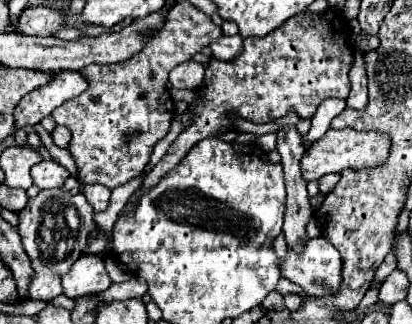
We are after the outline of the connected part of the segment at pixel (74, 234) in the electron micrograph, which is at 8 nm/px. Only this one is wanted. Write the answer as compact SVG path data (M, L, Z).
M60 189L40 191L20 211L18 233L22 245L32 261L32 277L28 285L28 297L40 301L52 301L62 293L62 277L70 271L72 263L80 257L88 243L88 235L96 229L94 207L82 193L66 193Z

